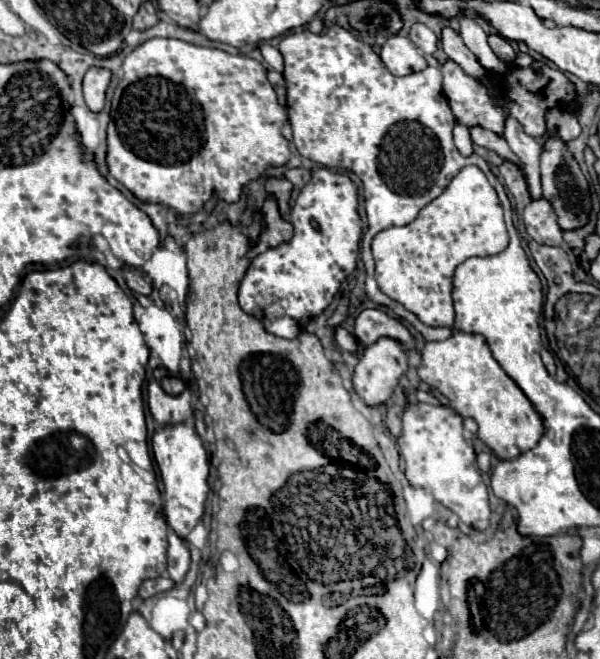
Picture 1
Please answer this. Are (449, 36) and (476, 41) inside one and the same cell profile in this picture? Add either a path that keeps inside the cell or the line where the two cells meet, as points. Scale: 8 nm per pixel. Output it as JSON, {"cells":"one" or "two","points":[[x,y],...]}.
{"cells":"two","points":[[459,31],[464,44],[466,44],[470,52],[476,56],[479,63],[491,75]]}

